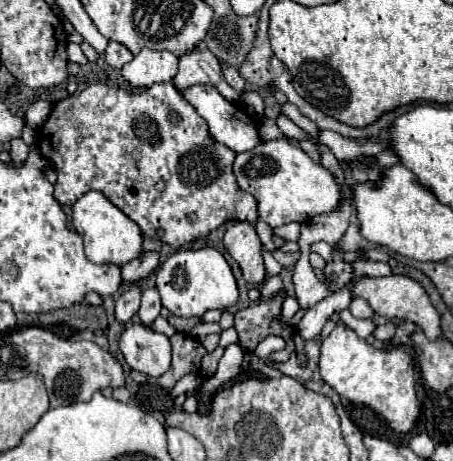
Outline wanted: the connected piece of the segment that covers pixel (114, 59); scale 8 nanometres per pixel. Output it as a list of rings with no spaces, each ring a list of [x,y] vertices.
[[[109,43],[105,49],[105,59],[111,67],[121,69],[125,63],[129,63],[133,59],[133,53],[121,43]]]

